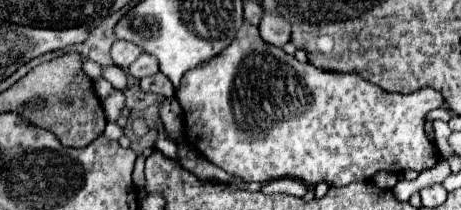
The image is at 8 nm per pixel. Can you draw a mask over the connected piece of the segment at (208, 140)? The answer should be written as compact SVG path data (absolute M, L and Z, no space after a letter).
M244 21L242 27L238 29L236 39L232 39L232 43L222 49L214 59L200 63L198 67L190 69L184 73L180 89L176 91L176 99L184 111L184 135L186 135L186 143L196 149L204 159L208 159L210 163L214 163L216 167L224 169L226 173L234 175L234 177L242 177L244 181L272 181L272 179L282 179L282 177L294 177L300 179L308 185L318 185L320 181L328 181L332 187L342 187L354 181L366 181L372 179L378 171L388 171L388 173L396 173L400 175L406 169L414 169L414 171L426 171L430 167L434 167L438 163L438 151L436 147L428 141L426 133L424 133L424 117L428 111L442 107L444 99L438 91L426 87L426 89L418 89L414 93L402 95L402 93L386 93L382 87L370 83L368 79L362 79L362 75L358 73L330 73L330 71L322 71L316 69L310 63L300 63L296 61L294 55L288 55L284 49L278 47L270 47L268 43L264 43L258 35L258 27Z

